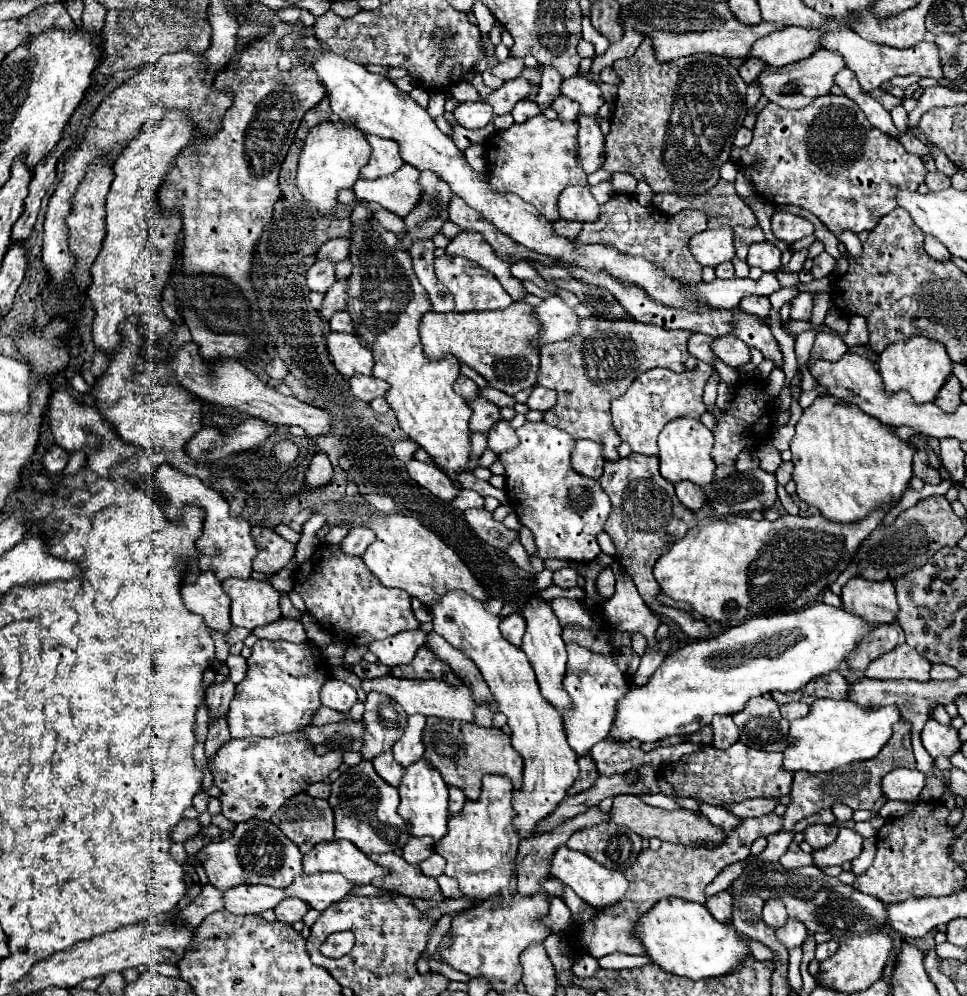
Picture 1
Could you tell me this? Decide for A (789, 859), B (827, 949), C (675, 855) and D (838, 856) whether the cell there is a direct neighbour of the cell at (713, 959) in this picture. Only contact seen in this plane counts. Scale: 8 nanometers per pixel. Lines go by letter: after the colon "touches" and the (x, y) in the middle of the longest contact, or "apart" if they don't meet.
A: apart
B: apart
C: touches (654, 906)
D: apart

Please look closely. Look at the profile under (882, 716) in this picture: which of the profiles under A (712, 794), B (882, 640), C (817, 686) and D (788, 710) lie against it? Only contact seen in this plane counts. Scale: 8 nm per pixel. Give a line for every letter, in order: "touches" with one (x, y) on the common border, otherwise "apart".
A: touches (783, 766)
B: apart
C: touches (829, 697)
D: touches (803, 716)

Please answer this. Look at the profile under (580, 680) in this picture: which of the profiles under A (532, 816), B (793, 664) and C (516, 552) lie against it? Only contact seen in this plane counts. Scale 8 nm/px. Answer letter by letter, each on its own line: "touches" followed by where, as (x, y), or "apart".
A: touches (566, 738)
B: touches (616, 709)
C: apart

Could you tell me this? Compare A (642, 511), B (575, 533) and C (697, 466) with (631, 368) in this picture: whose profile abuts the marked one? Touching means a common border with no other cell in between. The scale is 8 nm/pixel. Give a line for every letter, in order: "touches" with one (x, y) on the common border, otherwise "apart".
A: touches (612, 460)
B: touches (561, 429)
C: apart

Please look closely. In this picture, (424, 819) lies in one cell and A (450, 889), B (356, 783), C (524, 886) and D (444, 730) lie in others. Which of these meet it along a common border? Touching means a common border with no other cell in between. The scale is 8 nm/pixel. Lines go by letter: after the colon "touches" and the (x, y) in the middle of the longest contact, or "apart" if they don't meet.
A: apart
B: touches (399, 812)
C: apart
D: touches (436, 770)

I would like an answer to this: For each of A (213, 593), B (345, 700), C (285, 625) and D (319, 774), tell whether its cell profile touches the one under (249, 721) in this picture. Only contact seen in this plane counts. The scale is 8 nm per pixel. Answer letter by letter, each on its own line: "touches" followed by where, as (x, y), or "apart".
A: apart
B: touches (321, 690)
C: touches (283, 640)
D: touches (266, 736)

